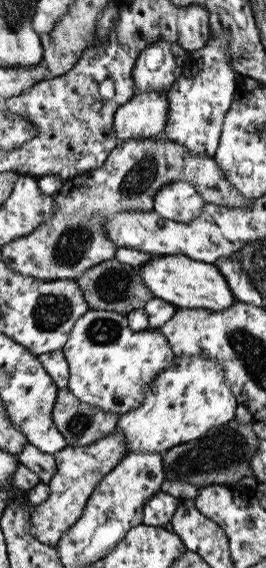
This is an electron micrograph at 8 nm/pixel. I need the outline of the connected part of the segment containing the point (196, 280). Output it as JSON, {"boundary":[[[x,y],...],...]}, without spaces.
{"boundary":[[[161,255],[151,257],[147,263],[139,265],[139,277],[143,285],[153,293],[153,299],[165,299],[177,305],[177,309],[227,309],[233,305],[235,295],[225,279],[225,275],[213,263],[195,261],[187,255]]]}

